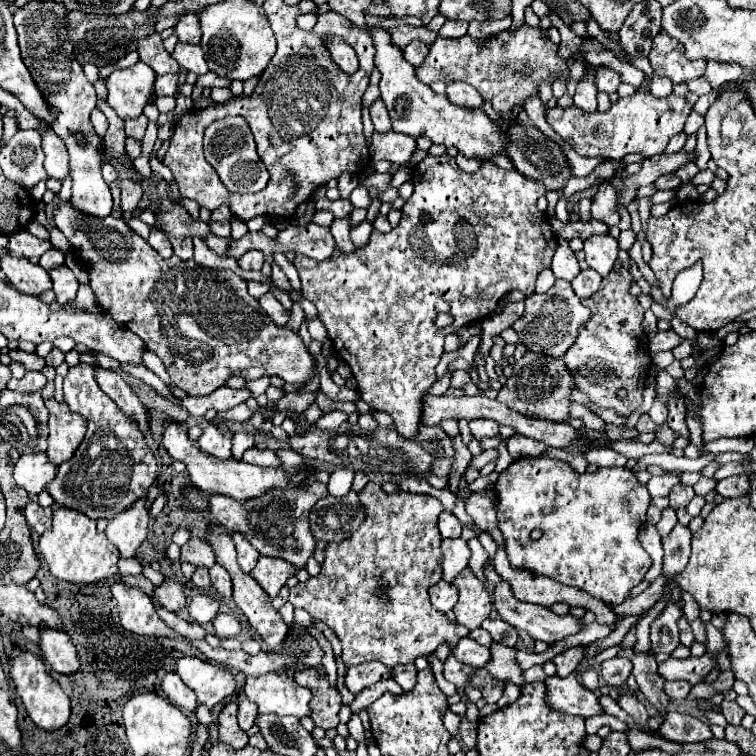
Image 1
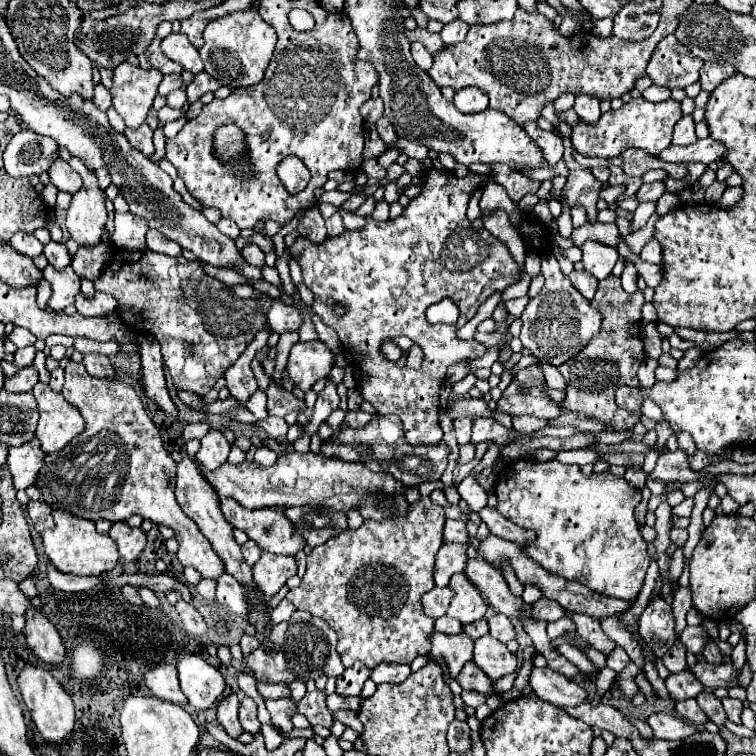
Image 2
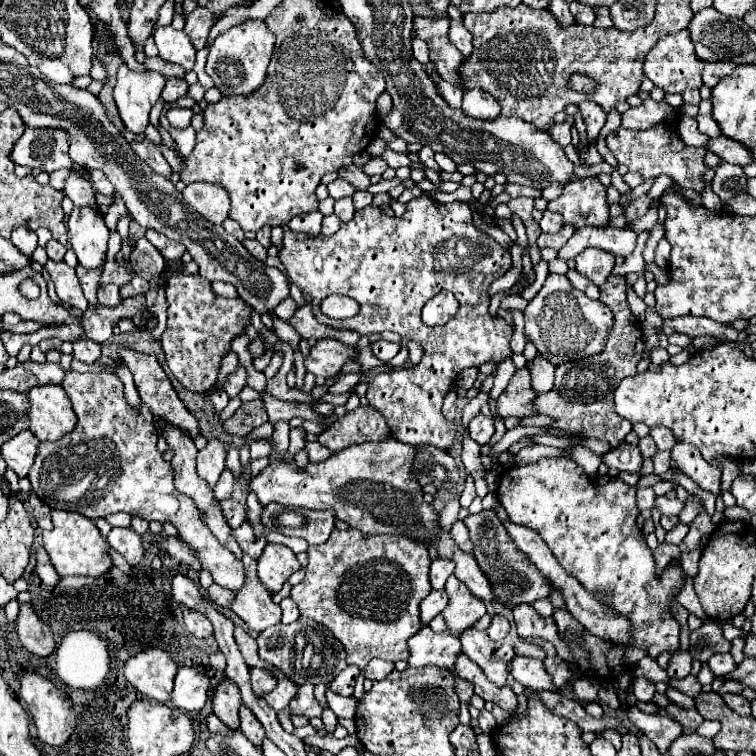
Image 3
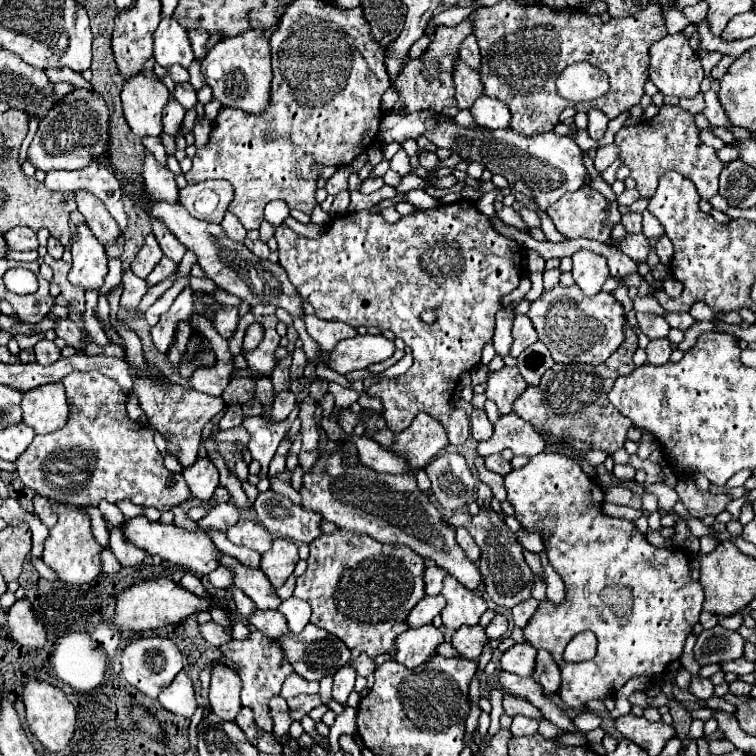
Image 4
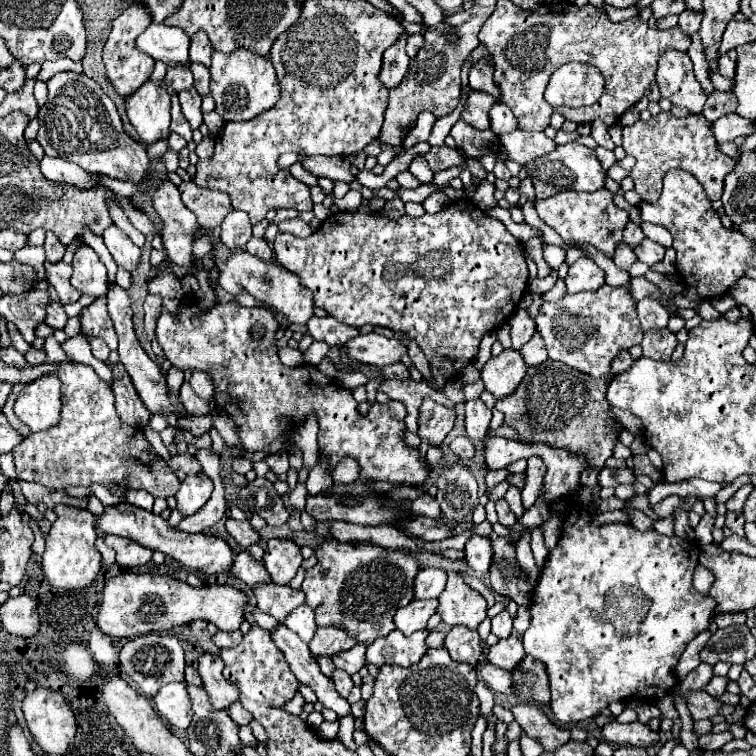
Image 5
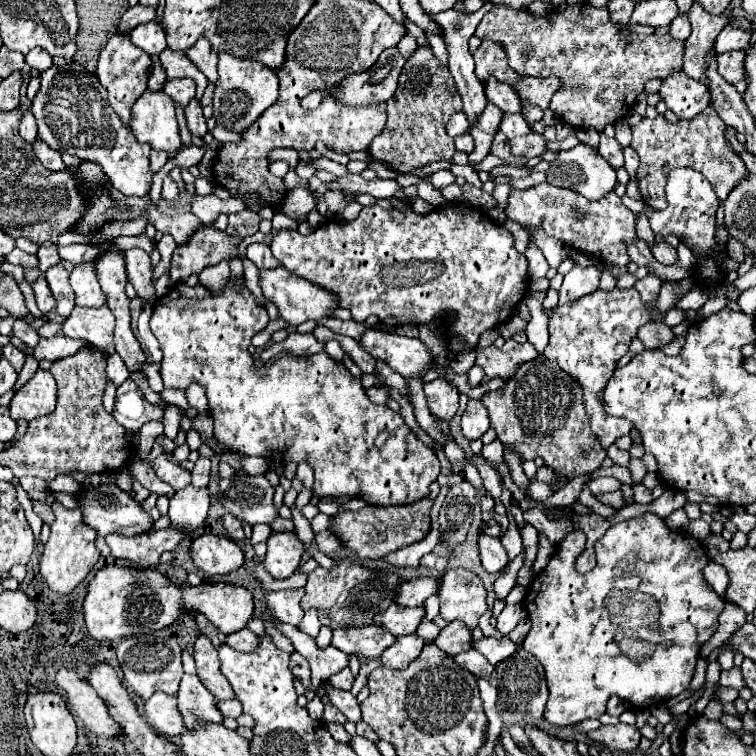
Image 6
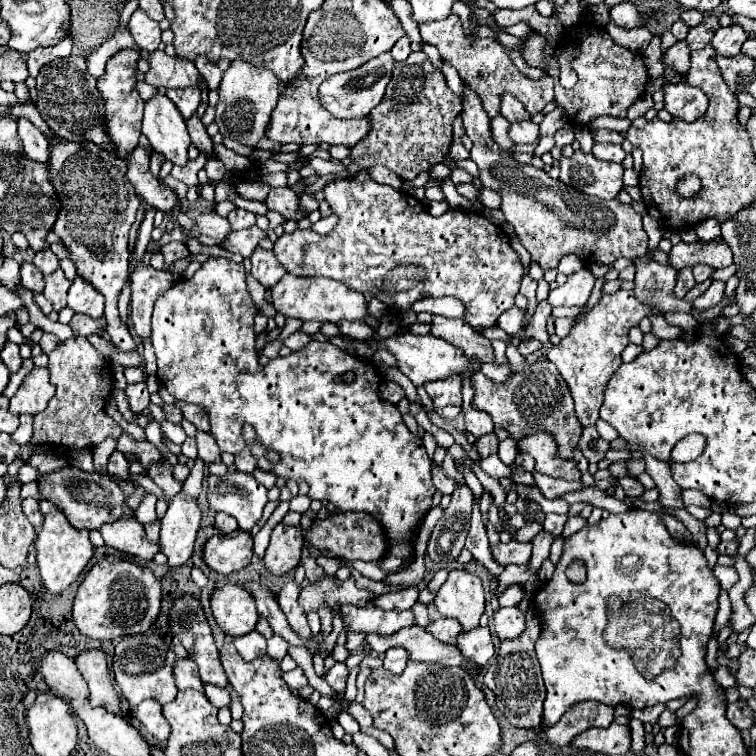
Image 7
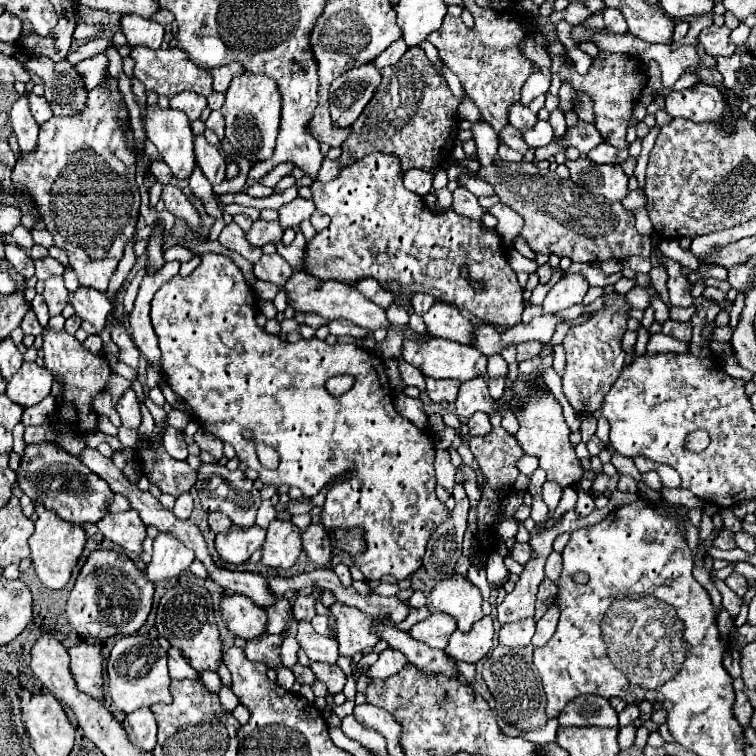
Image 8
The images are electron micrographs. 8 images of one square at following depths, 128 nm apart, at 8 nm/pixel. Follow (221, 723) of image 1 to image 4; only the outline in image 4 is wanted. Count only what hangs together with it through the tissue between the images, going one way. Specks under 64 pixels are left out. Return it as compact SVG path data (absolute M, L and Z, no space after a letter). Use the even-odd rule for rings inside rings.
M220 662L212 670L212 682L210 682L210 694L208 694L212 712L222 720L232 722L242 708L240 690L242 690L240 676L234 670L230 670L224 662Z

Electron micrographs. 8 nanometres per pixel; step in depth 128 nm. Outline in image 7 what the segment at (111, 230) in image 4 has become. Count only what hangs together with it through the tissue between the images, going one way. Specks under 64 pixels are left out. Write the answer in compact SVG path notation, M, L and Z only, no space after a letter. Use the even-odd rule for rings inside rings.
M148 210L144 214L144 220L140 224L140 232L138 232L138 238L136 238L136 244L134 244L134 252L132 252L132 260L130 260L130 286L132 286L132 322L134 322L134 330L136 334L144 340L144 338L150 338L150 316L152 316L152 308L154 308L154 302L156 298L168 290L172 284L176 284L180 280L180 276L176 272L164 272L164 270L154 270L152 266L148 264L142 264L142 258L148 250L148 244L150 244L150 232L154 228L154 210Z

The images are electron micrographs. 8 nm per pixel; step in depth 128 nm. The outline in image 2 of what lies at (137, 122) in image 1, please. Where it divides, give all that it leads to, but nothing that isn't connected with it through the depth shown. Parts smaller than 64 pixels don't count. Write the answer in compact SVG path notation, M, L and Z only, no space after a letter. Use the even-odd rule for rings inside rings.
M142 124L140 128L126 128L124 136L130 140L130 144L140 150L144 156L154 154L154 144L152 144L152 130L148 124Z

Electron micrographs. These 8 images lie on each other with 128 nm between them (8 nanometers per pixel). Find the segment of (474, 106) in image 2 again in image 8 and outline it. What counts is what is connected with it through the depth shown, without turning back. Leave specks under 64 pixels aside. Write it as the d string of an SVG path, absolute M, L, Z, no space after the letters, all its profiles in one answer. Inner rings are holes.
M536 122L530 130L522 132L522 138L528 146L532 148L540 148L540 146L548 146L552 142L554 130L550 126L550 122Z

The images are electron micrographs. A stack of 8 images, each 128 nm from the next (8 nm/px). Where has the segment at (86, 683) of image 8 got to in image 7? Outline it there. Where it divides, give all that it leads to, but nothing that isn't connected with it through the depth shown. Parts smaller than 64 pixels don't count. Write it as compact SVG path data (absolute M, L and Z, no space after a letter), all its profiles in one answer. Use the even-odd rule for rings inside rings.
M88 650L76 658L76 666L90 686L90 704L104 706L114 714L122 714L118 694L108 678L108 664L102 650Z

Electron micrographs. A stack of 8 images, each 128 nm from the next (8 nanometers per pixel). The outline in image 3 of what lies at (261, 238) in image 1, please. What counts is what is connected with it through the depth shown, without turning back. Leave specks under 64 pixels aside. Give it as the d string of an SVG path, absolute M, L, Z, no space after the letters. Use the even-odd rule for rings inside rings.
M320 210L300 214L300 216L290 220L290 230L304 232L304 234L310 234L310 236L318 236L320 228L322 228L322 218L324 218L324 214Z

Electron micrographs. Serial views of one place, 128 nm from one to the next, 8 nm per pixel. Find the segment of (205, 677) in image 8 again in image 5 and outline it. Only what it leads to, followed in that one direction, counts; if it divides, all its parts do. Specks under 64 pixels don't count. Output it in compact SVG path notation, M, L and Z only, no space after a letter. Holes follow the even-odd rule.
M234 702L234 704L230 706L228 714L230 714L230 718L232 718L232 720L234 720L234 722L236 722L238 726L244 726L244 724L250 724L250 720L252 720L252 714L250 714L248 710L244 710L240 702Z

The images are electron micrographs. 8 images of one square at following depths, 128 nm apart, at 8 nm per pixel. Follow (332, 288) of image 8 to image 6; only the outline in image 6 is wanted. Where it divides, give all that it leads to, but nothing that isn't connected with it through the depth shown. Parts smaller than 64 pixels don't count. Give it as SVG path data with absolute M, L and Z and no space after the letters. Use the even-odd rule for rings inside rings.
M282 266L272 268L272 270L262 268L258 272L260 272L260 288L262 288L264 298L274 302L280 316L292 326L300 326L306 320L320 320L324 316L330 316L330 312L338 306L336 296L332 296L328 290L324 290L324 288L320 288L320 286L316 286L316 284L288 272Z

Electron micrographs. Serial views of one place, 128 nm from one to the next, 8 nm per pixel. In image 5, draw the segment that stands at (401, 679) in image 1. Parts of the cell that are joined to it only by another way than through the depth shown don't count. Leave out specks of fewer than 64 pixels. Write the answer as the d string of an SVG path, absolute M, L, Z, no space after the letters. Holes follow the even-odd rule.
M356 644L352 650L342 652L340 656L334 656L334 664L336 664L336 668L342 668L348 674L356 674L366 664L364 652L366 652L366 646Z

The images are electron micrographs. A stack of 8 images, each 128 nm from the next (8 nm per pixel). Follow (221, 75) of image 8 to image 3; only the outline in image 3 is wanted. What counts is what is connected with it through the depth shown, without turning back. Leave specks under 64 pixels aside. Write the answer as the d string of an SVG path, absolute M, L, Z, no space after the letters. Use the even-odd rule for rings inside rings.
M196 8L194 12L190 12L186 16L186 26L184 32L190 36L192 44L196 50L202 50L206 46L210 28L216 24L216 18L212 16L212 12L208 8Z

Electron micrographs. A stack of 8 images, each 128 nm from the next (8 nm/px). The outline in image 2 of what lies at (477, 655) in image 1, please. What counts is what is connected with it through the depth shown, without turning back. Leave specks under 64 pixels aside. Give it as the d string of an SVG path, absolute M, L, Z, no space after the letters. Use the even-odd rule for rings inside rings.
M432 634L432 650L428 654L428 658L434 656L444 656L450 668L450 676L456 678L456 672L460 672L460 668L472 660L474 652L474 640L468 638L466 634L458 634L458 636L446 636L446 634Z

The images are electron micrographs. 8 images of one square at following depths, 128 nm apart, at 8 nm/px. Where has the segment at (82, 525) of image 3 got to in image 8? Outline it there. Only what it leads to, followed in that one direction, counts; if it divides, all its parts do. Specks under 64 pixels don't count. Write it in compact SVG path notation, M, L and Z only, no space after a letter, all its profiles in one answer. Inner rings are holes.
M38 508L36 532L30 538L30 550L32 550L32 564L36 568L36 574L46 588L62 590L68 584L72 570L84 552L86 540L88 536L82 530L82 526L68 524L66 520L60 520L60 516L56 516L54 512L48 512L46 508Z

